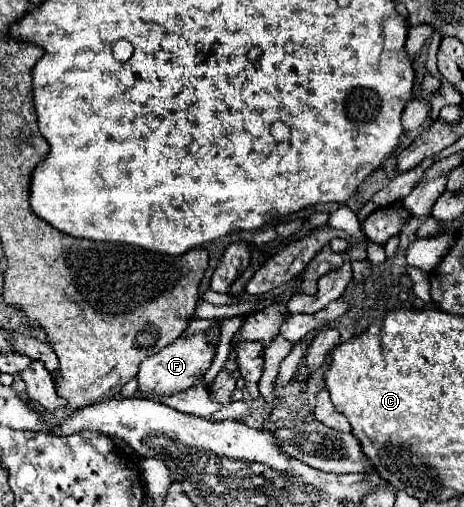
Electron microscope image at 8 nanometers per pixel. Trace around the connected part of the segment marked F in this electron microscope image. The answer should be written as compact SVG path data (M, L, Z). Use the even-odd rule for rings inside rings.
M203 332L197 336L191 336L191 338L181 336L173 344L165 346L161 352L157 352L141 362L141 368L137 374L139 392L149 398L149 396L171 396L181 390L187 390L207 372L207 368L211 366L211 360L213 360L213 348L207 346Z

